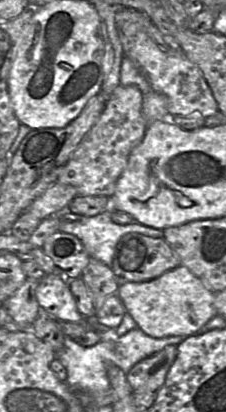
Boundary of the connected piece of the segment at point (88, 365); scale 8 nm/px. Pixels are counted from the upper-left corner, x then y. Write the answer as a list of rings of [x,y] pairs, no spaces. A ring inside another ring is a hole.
[[[136,327],[112,341],[100,341],[94,346],[84,347],[70,337],[65,337],[63,348],[56,353],[56,358],[67,370],[66,383],[75,392],[105,391],[111,388],[107,374],[109,364],[115,364],[126,374],[139,361],[163,350],[169,345],[179,345],[184,336],[154,338]]]

